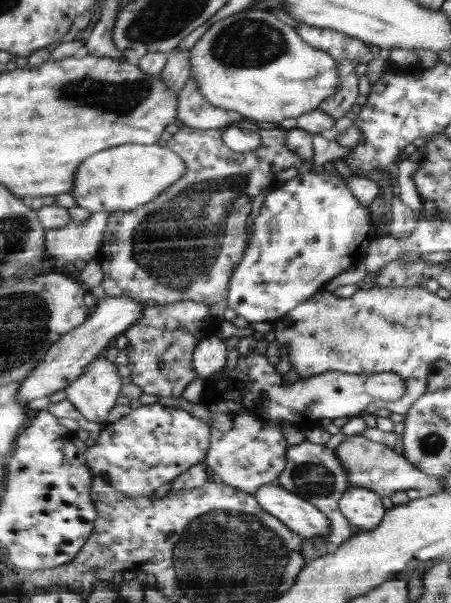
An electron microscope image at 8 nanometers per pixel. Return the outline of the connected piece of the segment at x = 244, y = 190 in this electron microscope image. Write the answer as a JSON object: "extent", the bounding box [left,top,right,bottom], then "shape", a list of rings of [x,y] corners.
{"extent":[96,126,306,306],"shape":[[[184,126],[177,134],[166,136],[164,144],[169,151],[180,155],[187,164],[182,178],[160,194],[154,201],[138,206],[131,211],[110,213],[102,244],[96,259],[104,274],[102,288],[106,296],[128,295],[144,304],[162,306],[173,302],[192,301],[226,302],[229,297],[230,281],[237,266],[244,260],[246,246],[250,242],[250,222],[254,223],[254,199],[264,189],[275,185],[275,176],[282,170],[306,168],[301,156],[286,148],[284,128],[257,130],[261,137],[260,149],[239,152],[224,145],[223,132],[230,127],[211,130]]]}

